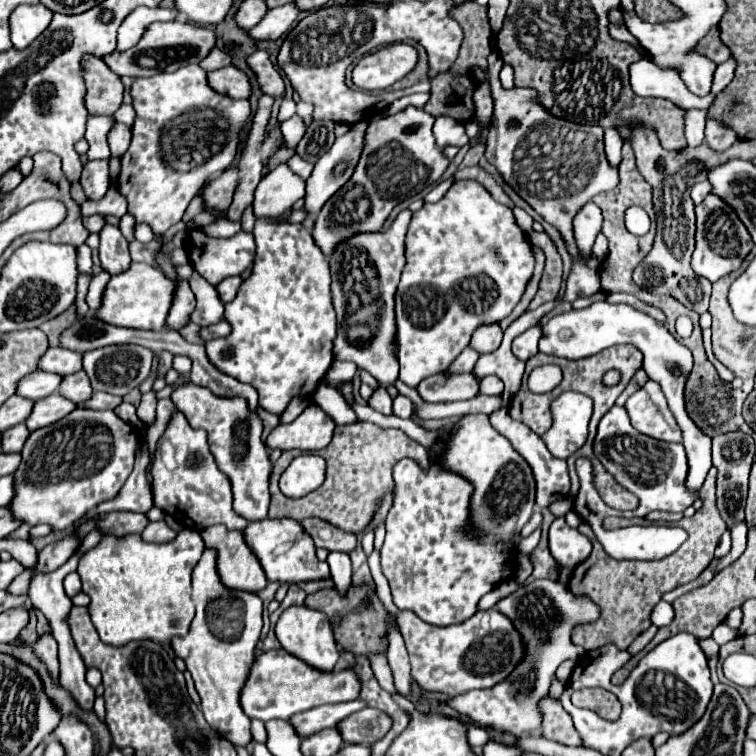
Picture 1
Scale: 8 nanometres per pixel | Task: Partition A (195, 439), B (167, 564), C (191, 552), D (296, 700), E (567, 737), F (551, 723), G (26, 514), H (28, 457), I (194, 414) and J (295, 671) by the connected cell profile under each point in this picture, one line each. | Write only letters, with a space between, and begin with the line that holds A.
A
B C
D J
E F
G H
I

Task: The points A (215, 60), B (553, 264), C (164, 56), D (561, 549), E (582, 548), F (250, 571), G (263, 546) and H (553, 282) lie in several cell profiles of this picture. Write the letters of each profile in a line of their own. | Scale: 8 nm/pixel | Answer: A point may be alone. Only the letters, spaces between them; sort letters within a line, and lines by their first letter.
A
B H
C
D E
F
G

